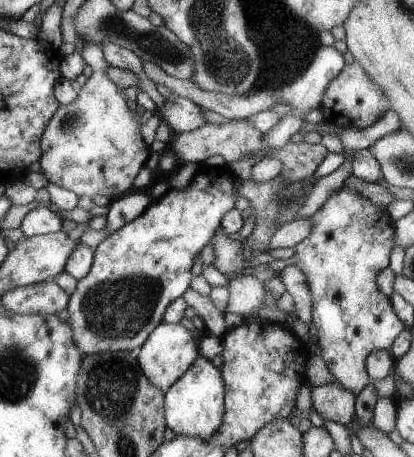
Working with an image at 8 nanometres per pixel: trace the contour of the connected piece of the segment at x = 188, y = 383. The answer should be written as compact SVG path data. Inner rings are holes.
M206 356L198 357L192 368L164 394L165 418L169 428L178 435L207 439L221 427L225 413L224 381L221 370Z

